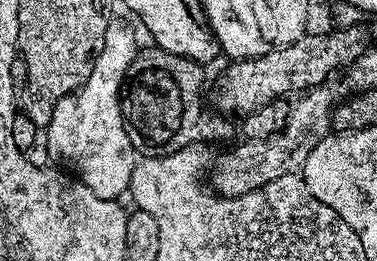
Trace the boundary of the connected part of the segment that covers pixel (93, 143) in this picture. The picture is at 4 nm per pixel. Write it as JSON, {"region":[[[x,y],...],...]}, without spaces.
{"region":[[[109,24],[102,51],[94,63],[94,71],[90,71],[90,79],[86,79],[75,95],[56,102],[52,123],[46,129],[51,160],[90,187],[94,195],[111,201],[123,198],[123,193],[125,196],[129,192],[138,160],[136,148],[128,138],[124,116],[120,113],[120,91],[137,52],[138,44],[131,27]]]}

